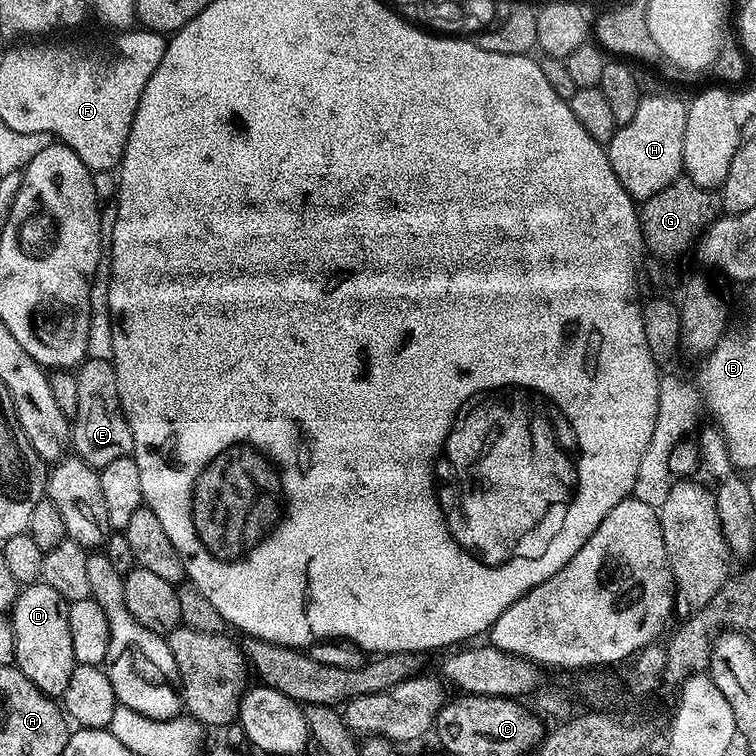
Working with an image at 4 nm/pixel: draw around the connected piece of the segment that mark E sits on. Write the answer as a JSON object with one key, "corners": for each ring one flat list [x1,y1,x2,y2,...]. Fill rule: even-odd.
{"corners":[[88,356,74,372,78,386,78,408,70,424,70,448,75,455,97,470,110,466,114,458,129,455,132,431,120,405,116,367,112,361]]}

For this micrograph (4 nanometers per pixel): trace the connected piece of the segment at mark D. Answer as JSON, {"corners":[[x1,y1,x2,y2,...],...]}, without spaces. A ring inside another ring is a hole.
{"corners":[[42,582,21,587,10,609,10,619,14,630,15,667,20,669,30,682,45,695,60,698,70,682,70,674,76,669,74,642,70,642,70,622,68,621,69,601,50,590]]}

